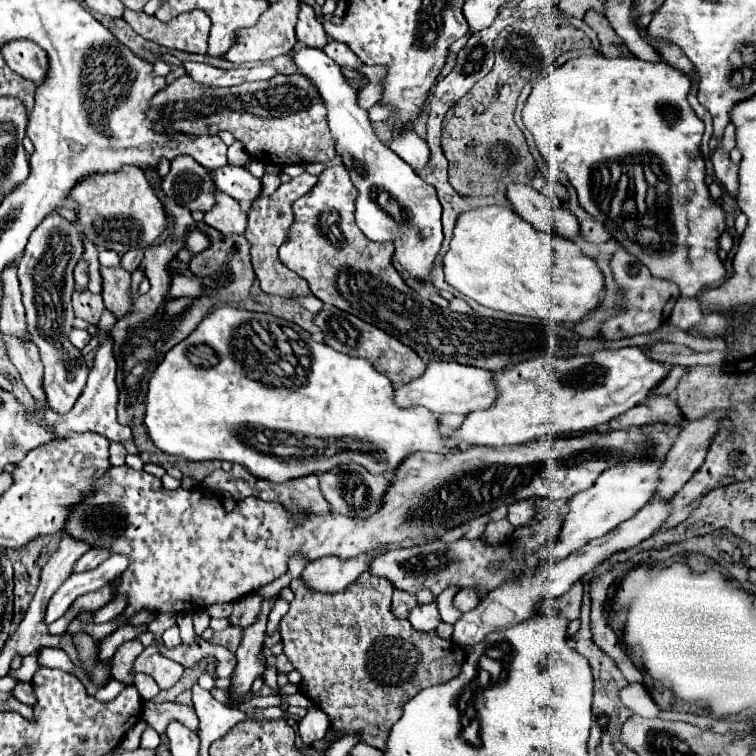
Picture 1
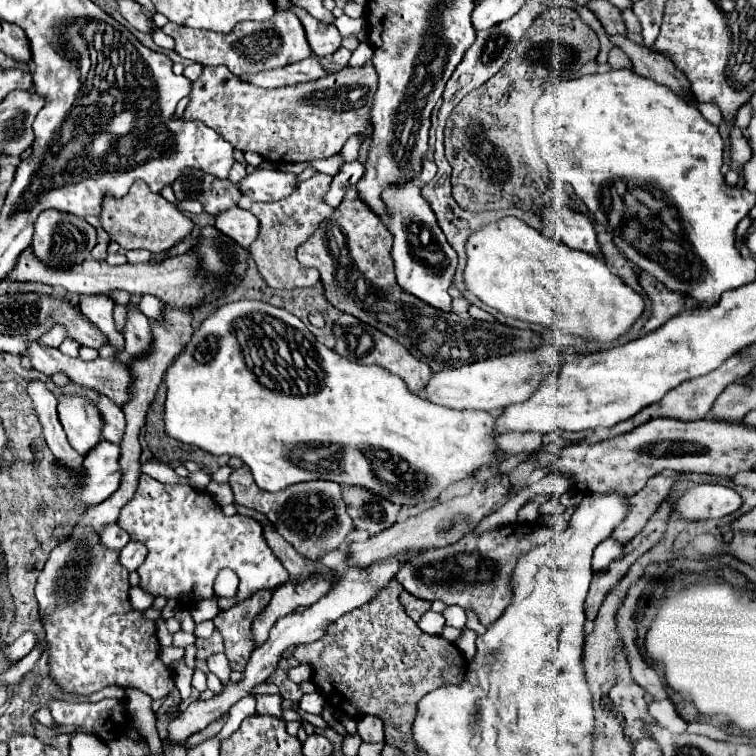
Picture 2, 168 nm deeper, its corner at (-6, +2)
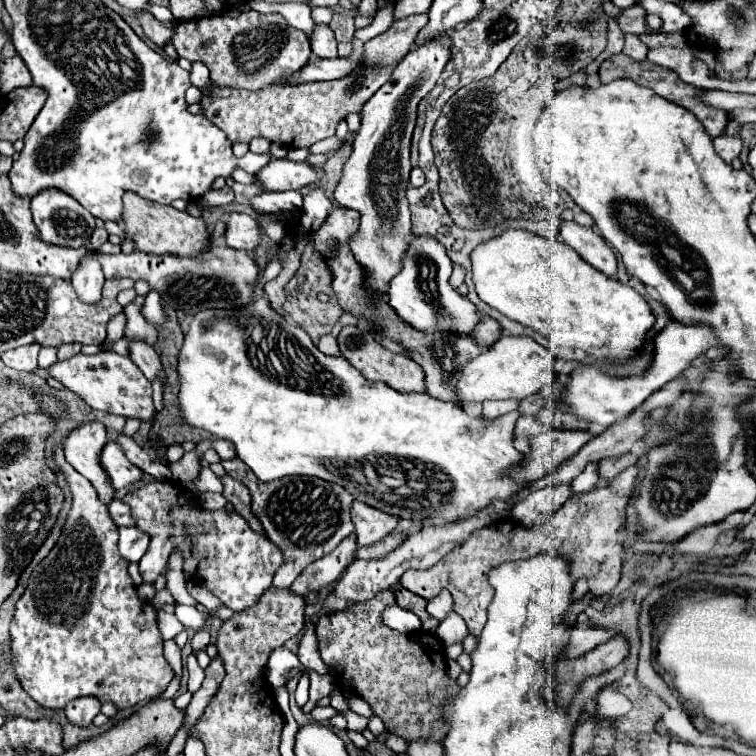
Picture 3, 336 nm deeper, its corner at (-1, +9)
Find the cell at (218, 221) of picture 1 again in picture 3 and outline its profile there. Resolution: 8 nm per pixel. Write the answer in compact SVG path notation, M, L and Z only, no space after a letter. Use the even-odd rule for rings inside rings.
M229 214L227 216L227 246L237 250L255 250L261 242L259 224L247 214Z

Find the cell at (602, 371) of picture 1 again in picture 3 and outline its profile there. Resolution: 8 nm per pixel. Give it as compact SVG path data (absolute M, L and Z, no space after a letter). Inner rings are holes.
M671 320L663 332L659 332L655 336L655 356L653 356L653 364L647 368L647 372L643 376L637 378L611 378L603 372L597 372L591 366L579 366L567 384L567 390L563 392L563 402L567 406L571 406L571 414L597 422L605 428L613 426L619 420L625 420L635 408L639 408L649 394L653 394L655 390L663 388L667 382L679 378L689 364L703 354L707 348L715 346L715 336L713 330L709 330L709 326L705 324L697 324L697 326L685 326L681 322Z

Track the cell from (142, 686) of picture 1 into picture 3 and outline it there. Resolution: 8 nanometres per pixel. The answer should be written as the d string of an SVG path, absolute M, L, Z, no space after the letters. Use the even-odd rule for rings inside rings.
M63 448L55 454L55 464L67 476L73 508L67 516L67 524L59 542L51 554L35 568L29 578L25 594L19 598L11 626L11 664L21 688L45 708L65 708L67 702L93 696L101 704L111 702L117 710L133 708L139 702L147 702L165 692L173 678L173 670L163 656L163 638L157 628L157 610L151 602L137 596L137 588L127 574L129 562L117 550L117 524L109 510L97 498L97 492L89 482L67 464Z

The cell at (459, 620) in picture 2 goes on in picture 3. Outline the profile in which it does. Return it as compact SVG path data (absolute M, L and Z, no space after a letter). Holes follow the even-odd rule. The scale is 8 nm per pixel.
M449 614L441 624L439 628L435 630L435 636L445 644L445 646L451 646L451 644L461 644L467 636L467 626L463 622L463 618L459 618L459 614Z

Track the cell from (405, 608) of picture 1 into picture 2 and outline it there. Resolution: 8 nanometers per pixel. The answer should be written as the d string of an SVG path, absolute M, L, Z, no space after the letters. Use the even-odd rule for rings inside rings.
M404 591L402 595L400 595L400 603L402 603L402 607L406 609L406 613L414 619L414 621L420 621L420 617L430 609L430 601L424 601L424 599L418 599L418 597L414 597L414 595L410 595L408 591Z

